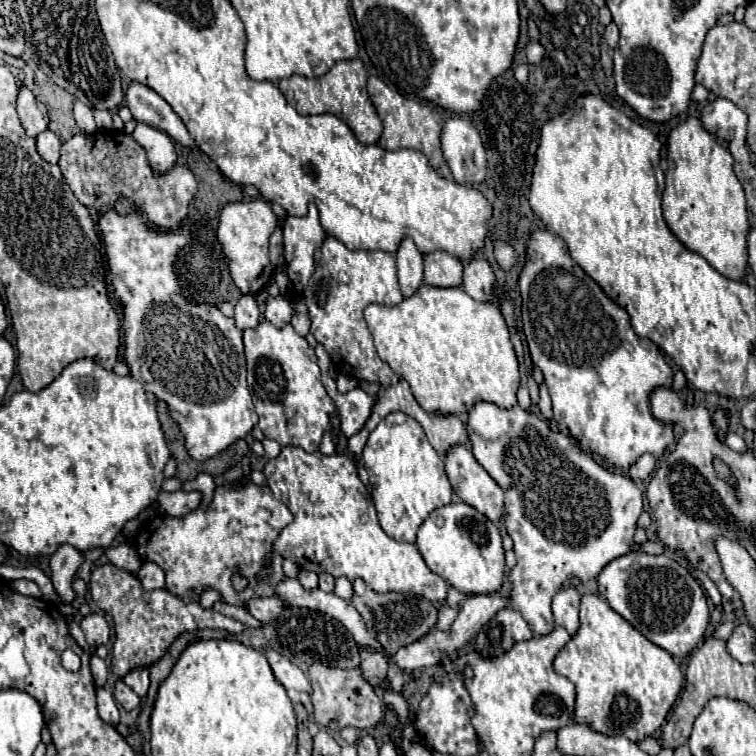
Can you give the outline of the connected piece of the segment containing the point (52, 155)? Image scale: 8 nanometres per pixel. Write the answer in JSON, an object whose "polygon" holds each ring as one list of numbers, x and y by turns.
{"polygon":[[47,129,47,131,37,135,37,151,45,161,57,163,59,161,59,149,61,149,61,141,53,131]]}

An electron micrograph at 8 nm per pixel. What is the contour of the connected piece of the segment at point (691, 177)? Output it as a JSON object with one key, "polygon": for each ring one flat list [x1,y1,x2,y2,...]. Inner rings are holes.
{"polygon":[[687,119,677,125,667,141,667,161,669,169,665,173,667,187,663,193,663,217,673,231,673,235,693,253,699,253,713,269,721,275,743,281,747,271,747,235,749,235,749,219,747,219,747,203,745,193,739,179,733,173,733,157,727,149,723,149,709,131,703,129,699,119]]}

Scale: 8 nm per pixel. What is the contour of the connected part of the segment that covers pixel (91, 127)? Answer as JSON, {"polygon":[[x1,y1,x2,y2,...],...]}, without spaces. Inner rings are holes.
{"polygon":[[75,101,73,111,75,111,77,125,79,125,85,133,93,133,93,131,97,131,97,125,95,125,95,121,93,121,93,109,91,109,91,107,87,107,85,103]]}

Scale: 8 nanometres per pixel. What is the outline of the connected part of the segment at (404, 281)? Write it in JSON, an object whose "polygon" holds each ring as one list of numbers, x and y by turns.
{"polygon":[[403,239,395,253,395,259,403,297,411,297,423,285,423,255,411,239]]}

